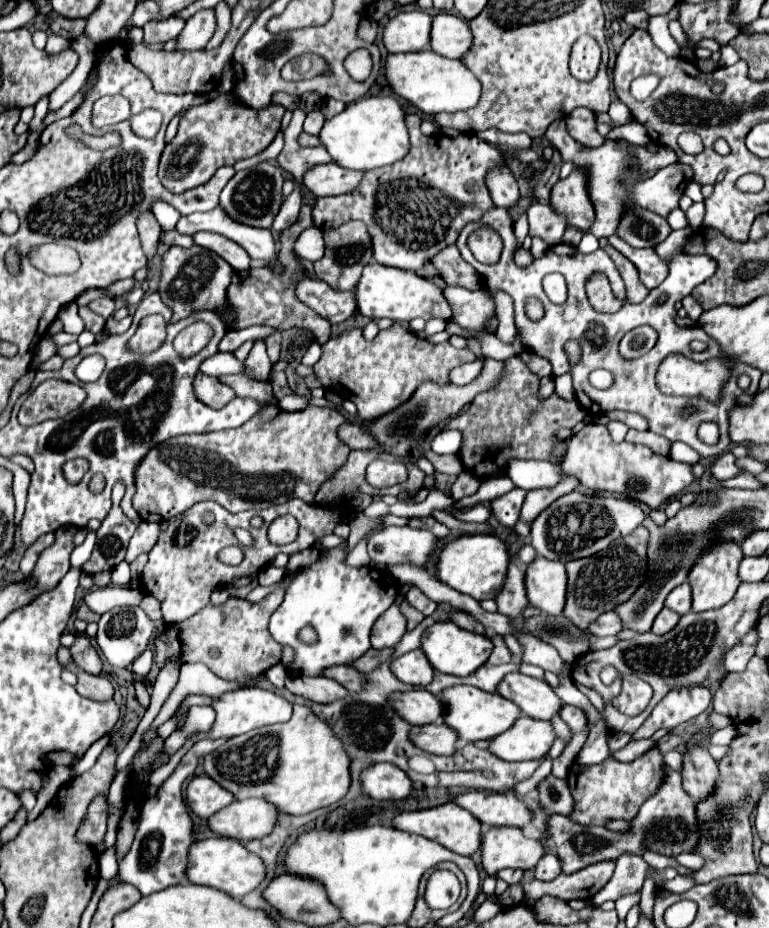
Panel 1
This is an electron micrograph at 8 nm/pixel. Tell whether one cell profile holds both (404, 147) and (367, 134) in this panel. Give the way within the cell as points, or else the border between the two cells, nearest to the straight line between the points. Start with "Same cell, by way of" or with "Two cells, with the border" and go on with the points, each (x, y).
Same cell, by way of (403, 148)

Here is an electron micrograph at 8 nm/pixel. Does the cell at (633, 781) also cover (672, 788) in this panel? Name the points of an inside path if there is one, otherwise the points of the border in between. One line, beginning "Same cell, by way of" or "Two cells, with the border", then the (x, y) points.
Two cells, with the border (627, 821), (632, 820), (640, 811), (642, 804), (650, 796), (653, 796), (663, 784), (665, 765)

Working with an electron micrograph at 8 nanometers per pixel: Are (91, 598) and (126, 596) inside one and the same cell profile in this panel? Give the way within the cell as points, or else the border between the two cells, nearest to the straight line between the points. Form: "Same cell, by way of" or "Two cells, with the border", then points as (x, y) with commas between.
Same cell, by way of (109, 597)

